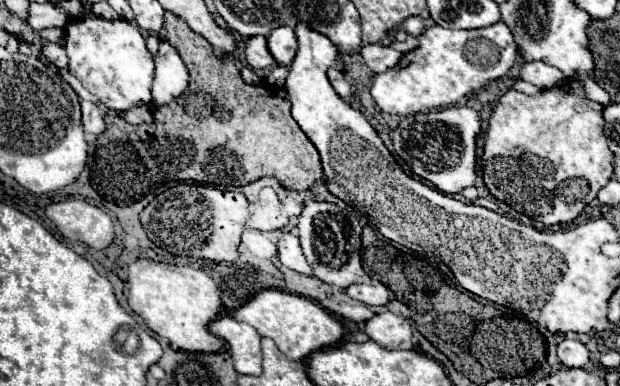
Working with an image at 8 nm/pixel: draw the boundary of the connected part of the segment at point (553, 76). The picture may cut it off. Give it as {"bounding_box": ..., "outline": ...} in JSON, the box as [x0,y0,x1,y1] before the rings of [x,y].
{"bounding_box":[521,62,565,88],"outline":[[[529,62],[521,66],[521,78],[525,82],[531,82],[539,88],[555,88],[565,84],[565,76],[561,74],[561,70],[545,64],[545,62]]]}

